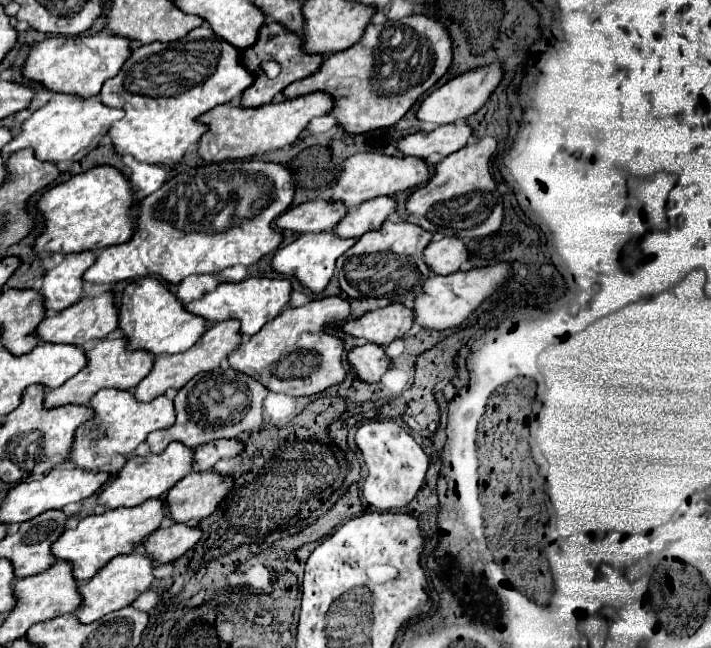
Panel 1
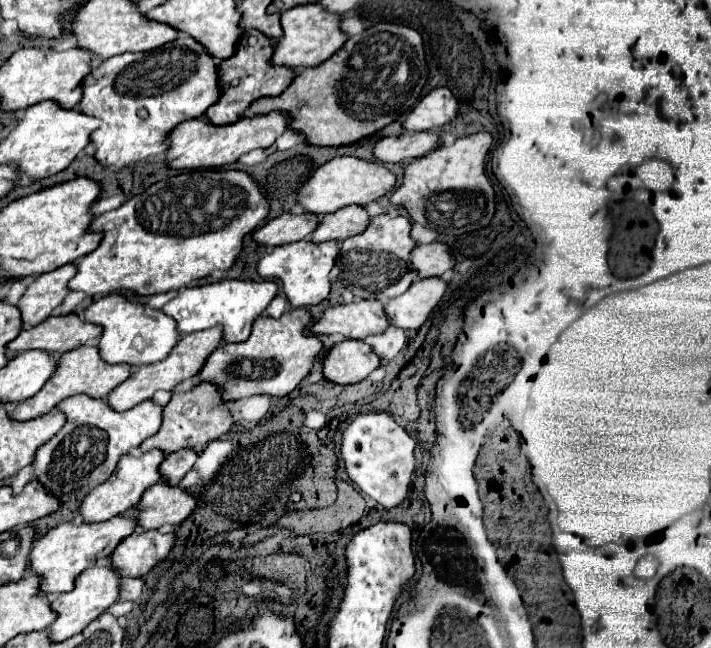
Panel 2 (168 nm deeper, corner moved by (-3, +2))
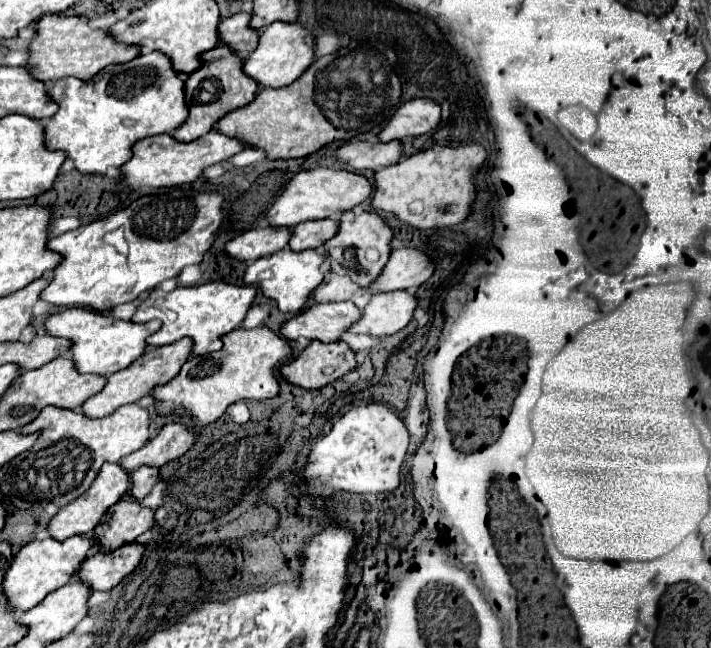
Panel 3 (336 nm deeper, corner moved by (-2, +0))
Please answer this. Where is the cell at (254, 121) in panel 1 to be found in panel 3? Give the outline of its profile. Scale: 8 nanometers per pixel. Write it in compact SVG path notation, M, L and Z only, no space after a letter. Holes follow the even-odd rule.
M211 130L209 134L193 140L193 142L179 142L171 138L171 134L159 134L151 138L143 138L133 146L133 158L123 164L123 180L121 188L129 186L131 190L139 186L151 186L151 188L161 188L161 186L179 186L197 180L203 176L205 168L229 160L237 152L249 148L241 138L231 138L221 134L219 130Z

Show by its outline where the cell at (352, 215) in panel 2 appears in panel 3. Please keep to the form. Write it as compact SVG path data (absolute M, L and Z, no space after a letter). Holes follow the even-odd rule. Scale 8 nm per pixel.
M315 220L315 222L301 222L299 226L293 228L293 236L289 240L289 248L295 252L309 250L309 248L319 248L327 240L331 240L339 232L339 222L337 220Z

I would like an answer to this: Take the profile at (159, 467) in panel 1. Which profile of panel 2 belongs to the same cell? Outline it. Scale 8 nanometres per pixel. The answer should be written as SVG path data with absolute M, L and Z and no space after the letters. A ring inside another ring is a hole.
M150 450L146 454L140 454L140 456L122 456L116 464L116 470L112 472L112 476L96 486L80 504L78 512L82 516L84 522L104 522L104 520L110 520L114 516L120 516L124 514L126 510L134 508L140 500L140 496L144 494L144 490L148 490L152 484L160 482L160 476L158 476L158 466L160 466L160 460L164 458L162 452L156 452L156 450Z

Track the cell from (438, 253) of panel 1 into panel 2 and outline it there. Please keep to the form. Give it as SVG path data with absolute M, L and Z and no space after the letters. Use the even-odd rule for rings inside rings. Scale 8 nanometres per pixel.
M432 242L424 246L416 246L412 250L412 270L416 270L420 278L442 276L444 272L452 270L452 266L454 266L454 258L448 252L446 244Z

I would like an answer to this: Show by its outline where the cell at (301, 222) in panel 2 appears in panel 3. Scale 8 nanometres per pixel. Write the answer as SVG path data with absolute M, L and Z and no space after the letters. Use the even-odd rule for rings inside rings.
M285 226L255 228L229 240L225 250L231 258L253 262L257 258L271 256L273 252L283 250L287 246L287 238L291 238L291 228Z

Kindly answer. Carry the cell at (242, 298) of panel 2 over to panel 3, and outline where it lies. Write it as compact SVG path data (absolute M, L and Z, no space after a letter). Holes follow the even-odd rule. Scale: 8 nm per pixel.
M209 282L203 286L191 286L191 288L175 288L171 292L163 290L151 290L149 296L141 302L133 322L149 322L149 320L161 320L163 326L159 332L155 332L151 338L147 338L149 346L165 346L181 340L183 336L193 338L193 354L205 356L215 350L223 348L223 336L235 328L241 326L245 320L245 314L249 306L253 304L257 296L255 286L233 286L227 282Z

